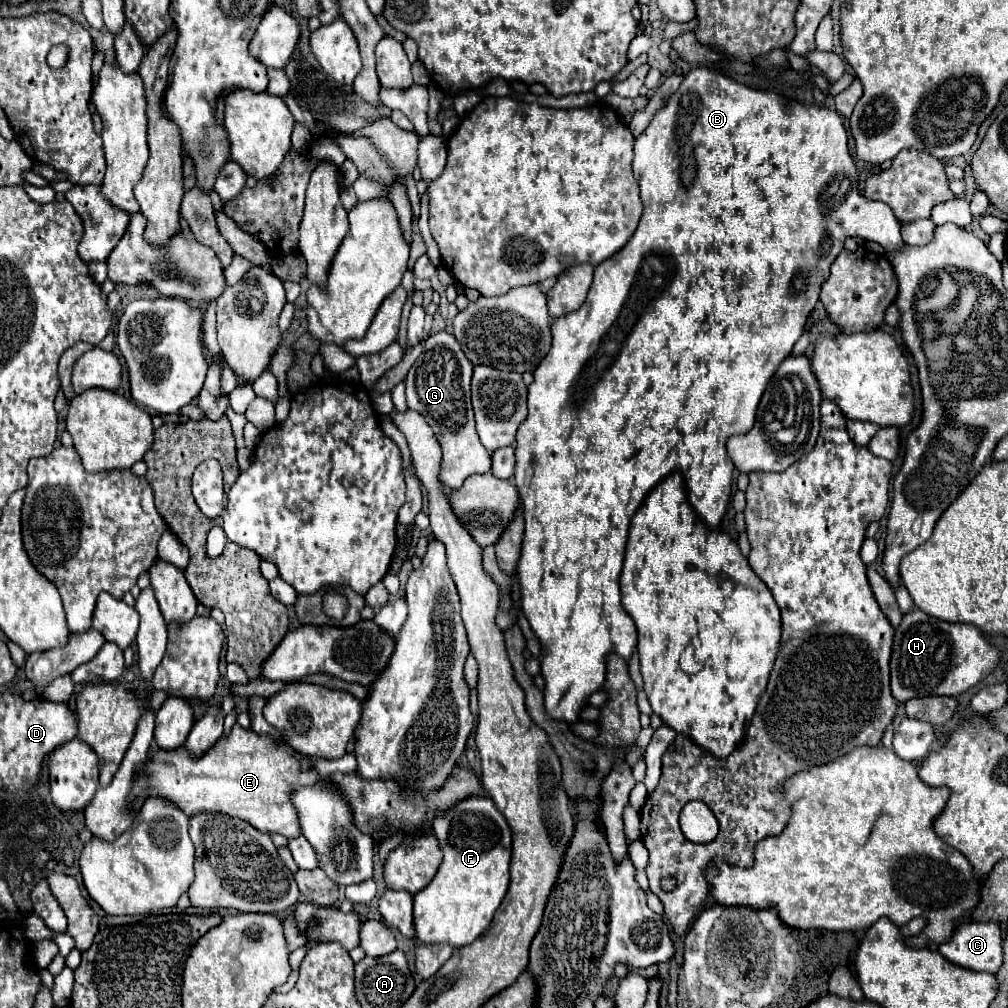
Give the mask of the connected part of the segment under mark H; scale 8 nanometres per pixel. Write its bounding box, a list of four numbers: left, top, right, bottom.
[891,608,999,702]

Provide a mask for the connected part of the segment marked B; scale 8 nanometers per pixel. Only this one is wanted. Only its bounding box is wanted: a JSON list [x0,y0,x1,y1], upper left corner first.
[515,66,905,722]

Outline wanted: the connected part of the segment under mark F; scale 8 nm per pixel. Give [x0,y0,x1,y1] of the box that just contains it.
[415,798,511,948]

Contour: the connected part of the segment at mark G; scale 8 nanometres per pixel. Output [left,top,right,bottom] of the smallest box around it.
[405,332,491,490]

